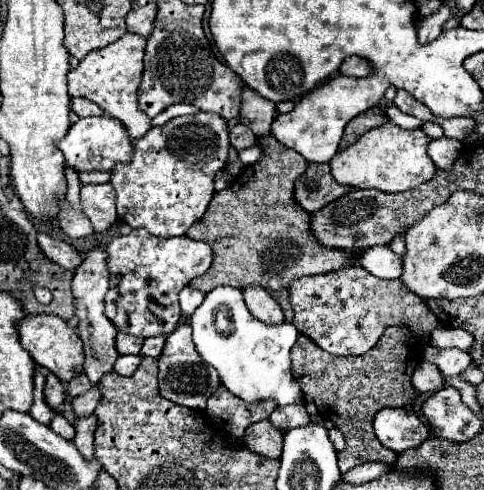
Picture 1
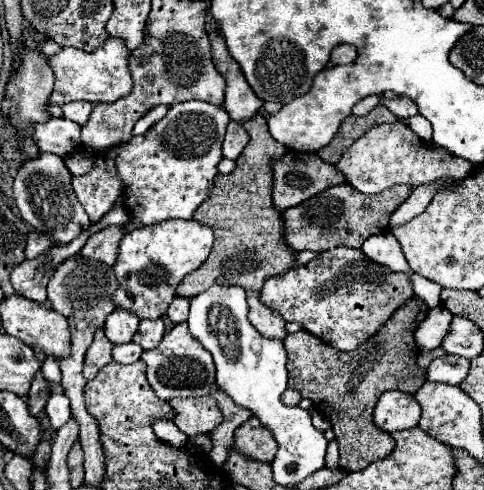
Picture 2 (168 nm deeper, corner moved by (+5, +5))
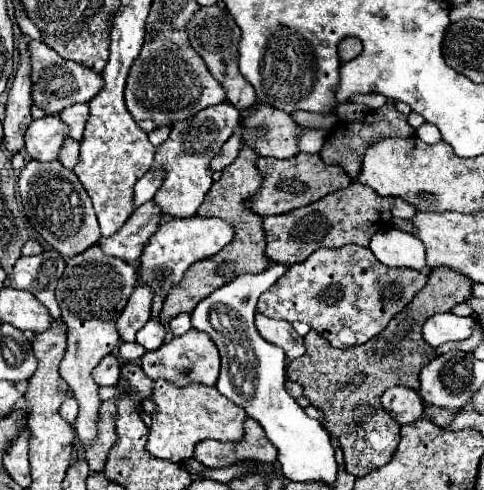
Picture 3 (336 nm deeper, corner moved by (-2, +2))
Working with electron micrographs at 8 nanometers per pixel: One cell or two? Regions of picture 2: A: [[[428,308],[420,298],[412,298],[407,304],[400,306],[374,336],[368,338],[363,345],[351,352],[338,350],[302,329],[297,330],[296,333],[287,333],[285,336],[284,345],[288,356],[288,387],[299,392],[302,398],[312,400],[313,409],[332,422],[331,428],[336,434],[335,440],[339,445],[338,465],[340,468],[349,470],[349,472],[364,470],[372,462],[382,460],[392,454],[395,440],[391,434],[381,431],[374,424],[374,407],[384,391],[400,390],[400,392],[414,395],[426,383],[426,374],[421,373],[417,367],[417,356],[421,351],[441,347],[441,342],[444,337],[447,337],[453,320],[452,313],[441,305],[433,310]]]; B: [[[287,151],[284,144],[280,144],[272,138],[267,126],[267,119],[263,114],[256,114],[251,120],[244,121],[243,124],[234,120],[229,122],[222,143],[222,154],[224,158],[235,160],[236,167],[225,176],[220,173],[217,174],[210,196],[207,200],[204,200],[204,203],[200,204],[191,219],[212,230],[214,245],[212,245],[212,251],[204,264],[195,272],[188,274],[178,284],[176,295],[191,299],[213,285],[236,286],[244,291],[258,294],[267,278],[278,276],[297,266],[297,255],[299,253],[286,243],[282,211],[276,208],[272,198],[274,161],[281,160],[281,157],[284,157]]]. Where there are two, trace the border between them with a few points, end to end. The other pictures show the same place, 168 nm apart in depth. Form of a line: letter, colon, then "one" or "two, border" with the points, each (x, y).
A: two, border (429, 310), (414, 332), (414, 340), (420, 351)
B: two, border (242, 124), (249, 136), (249, 140), (235, 160)

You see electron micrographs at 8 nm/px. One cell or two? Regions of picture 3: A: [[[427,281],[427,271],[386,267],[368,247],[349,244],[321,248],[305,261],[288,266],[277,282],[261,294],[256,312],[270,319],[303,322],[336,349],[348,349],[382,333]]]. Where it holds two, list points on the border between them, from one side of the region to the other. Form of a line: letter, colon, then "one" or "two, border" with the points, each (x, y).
A: one

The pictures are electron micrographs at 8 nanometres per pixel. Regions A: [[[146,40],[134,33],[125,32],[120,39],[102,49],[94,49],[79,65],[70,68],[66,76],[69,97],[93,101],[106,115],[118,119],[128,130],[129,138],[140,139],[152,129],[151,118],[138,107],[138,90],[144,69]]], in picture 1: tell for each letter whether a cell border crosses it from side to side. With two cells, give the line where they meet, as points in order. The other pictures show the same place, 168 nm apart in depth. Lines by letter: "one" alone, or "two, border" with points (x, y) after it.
A: one

